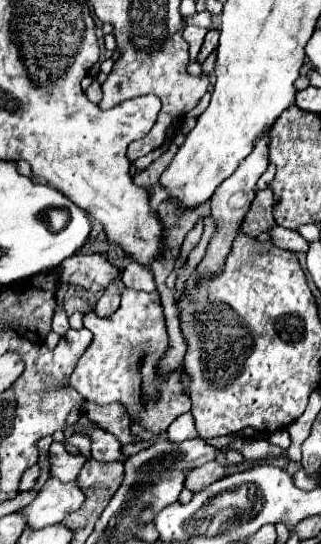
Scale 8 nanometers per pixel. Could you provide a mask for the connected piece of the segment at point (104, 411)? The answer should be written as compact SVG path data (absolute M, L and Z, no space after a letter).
M84 402L82 412L90 418L90 422L100 426L102 430L110 430L110 434L114 434L120 440L120 444L126 446L140 442L130 432L130 418L126 418L126 410L122 410L118 402L112 402L112 406L94 406L92 402Z

